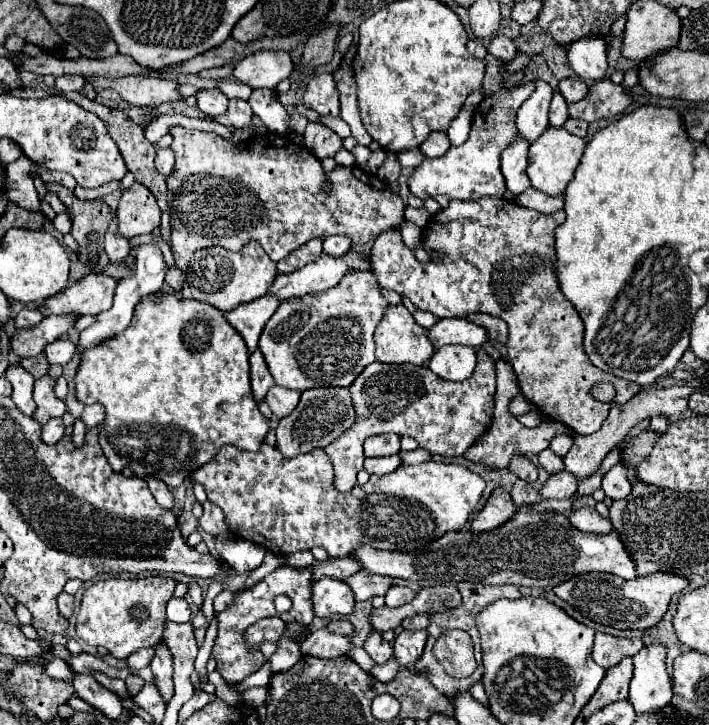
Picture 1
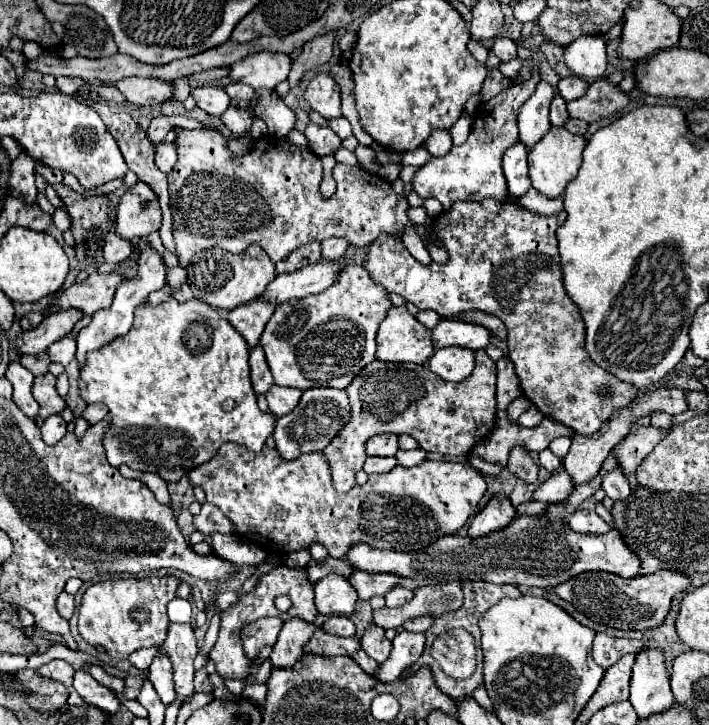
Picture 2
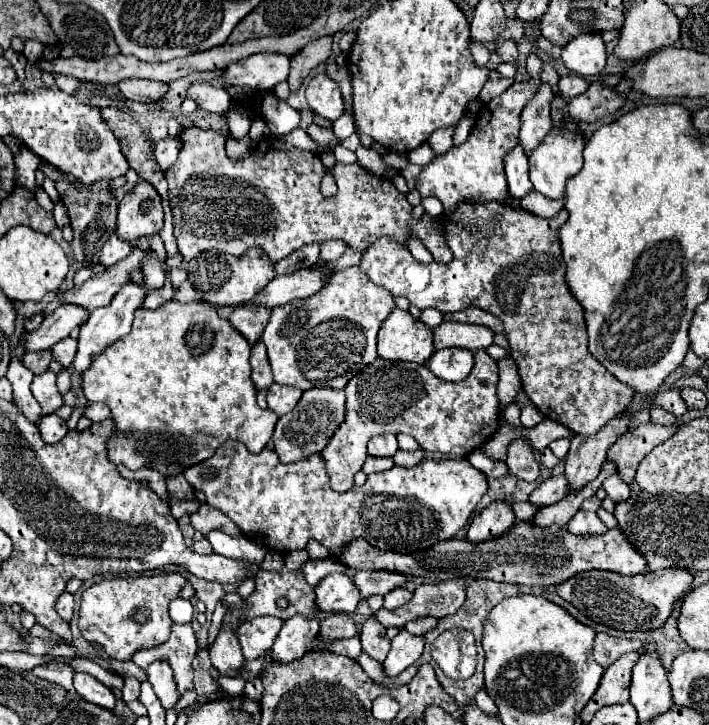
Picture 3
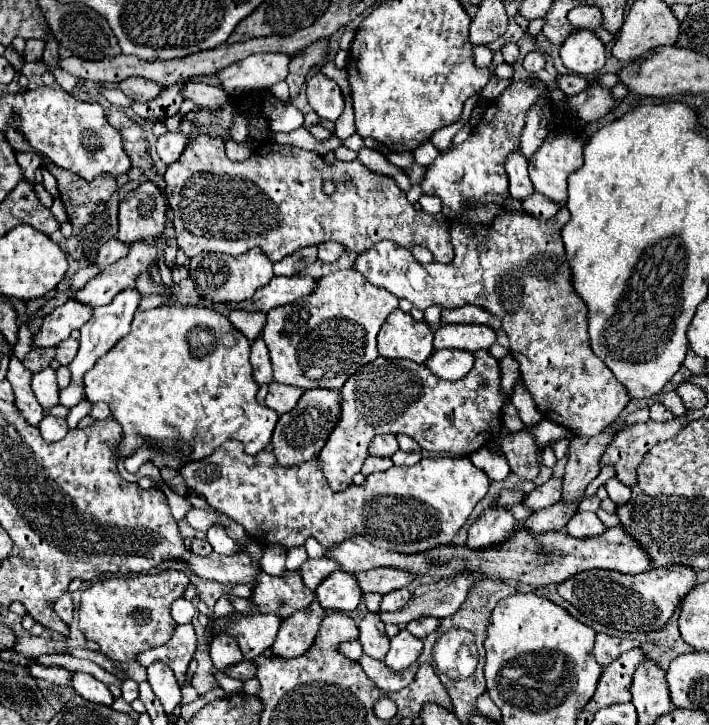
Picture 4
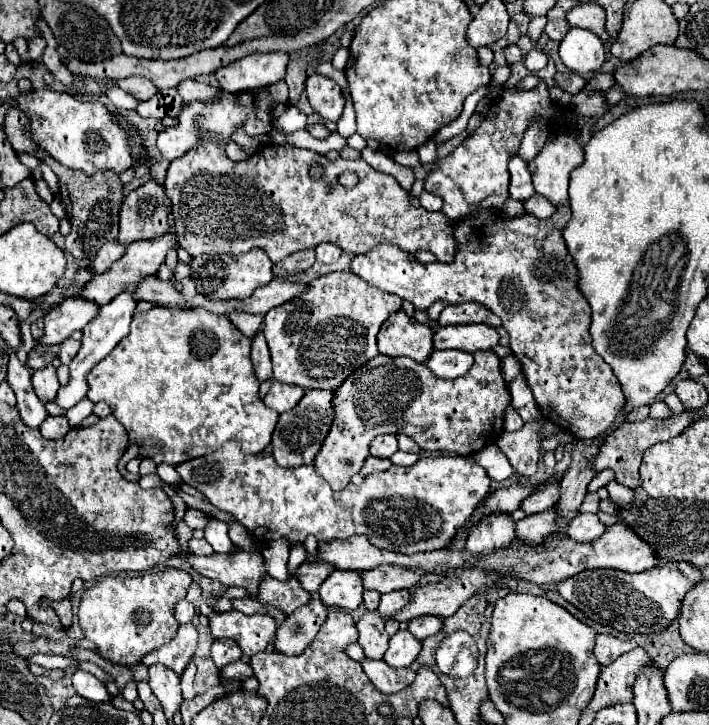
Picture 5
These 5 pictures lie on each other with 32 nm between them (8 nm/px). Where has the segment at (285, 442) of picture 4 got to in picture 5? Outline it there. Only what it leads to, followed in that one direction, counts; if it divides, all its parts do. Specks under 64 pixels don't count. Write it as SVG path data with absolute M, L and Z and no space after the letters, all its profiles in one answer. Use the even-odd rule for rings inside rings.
M308 390L292 410L280 414L280 420L274 430L274 458L278 466L296 468L314 462L332 426L332 416L334 416L332 400L334 400L334 392L330 390Z

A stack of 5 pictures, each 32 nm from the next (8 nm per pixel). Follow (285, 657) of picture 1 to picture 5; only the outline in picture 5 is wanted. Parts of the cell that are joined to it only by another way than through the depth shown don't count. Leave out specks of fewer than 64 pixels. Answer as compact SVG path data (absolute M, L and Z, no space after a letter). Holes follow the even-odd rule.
M312 594L312 600L290 614L284 620L284 626L278 628L276 640L274 640L274 650L284 652L288 656L298 656L308 648L308 644L314 640L316 632L320 630L322 622L326 620L328 608L320 602L318 594Z

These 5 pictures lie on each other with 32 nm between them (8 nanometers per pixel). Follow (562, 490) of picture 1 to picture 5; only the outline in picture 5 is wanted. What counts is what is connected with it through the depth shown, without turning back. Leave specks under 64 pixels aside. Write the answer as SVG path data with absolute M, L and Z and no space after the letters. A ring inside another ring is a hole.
M556 480L556 484L548 484L548 488L538 488L538 492L532 492L532 496L528 496L528 500L524 500L520 508L526 514L536 514L552 508L558 502L558 498L560 498L560 488Z

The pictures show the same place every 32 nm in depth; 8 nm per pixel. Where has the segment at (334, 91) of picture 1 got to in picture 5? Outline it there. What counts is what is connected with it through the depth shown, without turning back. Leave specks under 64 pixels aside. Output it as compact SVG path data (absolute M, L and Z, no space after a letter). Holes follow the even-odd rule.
M312 74L306 80L306 94L308 94L310 106L324 120L338 122L344 110L344 96L342 96L340 86L334 80L320 74Z

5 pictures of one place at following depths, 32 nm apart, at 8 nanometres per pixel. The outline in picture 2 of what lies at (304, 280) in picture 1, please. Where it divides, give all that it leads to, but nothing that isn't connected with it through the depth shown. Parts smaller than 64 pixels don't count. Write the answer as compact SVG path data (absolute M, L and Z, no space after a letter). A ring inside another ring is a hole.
M320 258L316 264L308 264L308 268L300 268L292 274L280 274L276 276L262 298L272 300L276 304L288 302L292 298L304 298L310 294L324 292L336 282L336 276L346 268L346 264L338 260L328 260Z

